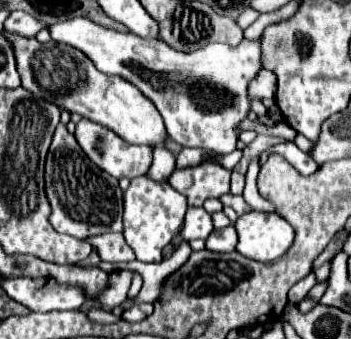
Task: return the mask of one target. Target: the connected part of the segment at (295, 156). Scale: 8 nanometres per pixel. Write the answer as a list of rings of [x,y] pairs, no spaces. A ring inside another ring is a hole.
[[[286,142],[286,144],[278,144],[278,146],[273,146],[264,153],[262,153],[260,158],[260,167],[266,162],[268,154],[275,152],[282,154],[300,174],[304,176],[310,176],[318,170],[318,164],[306,154],[302,152],[294,142]]]

